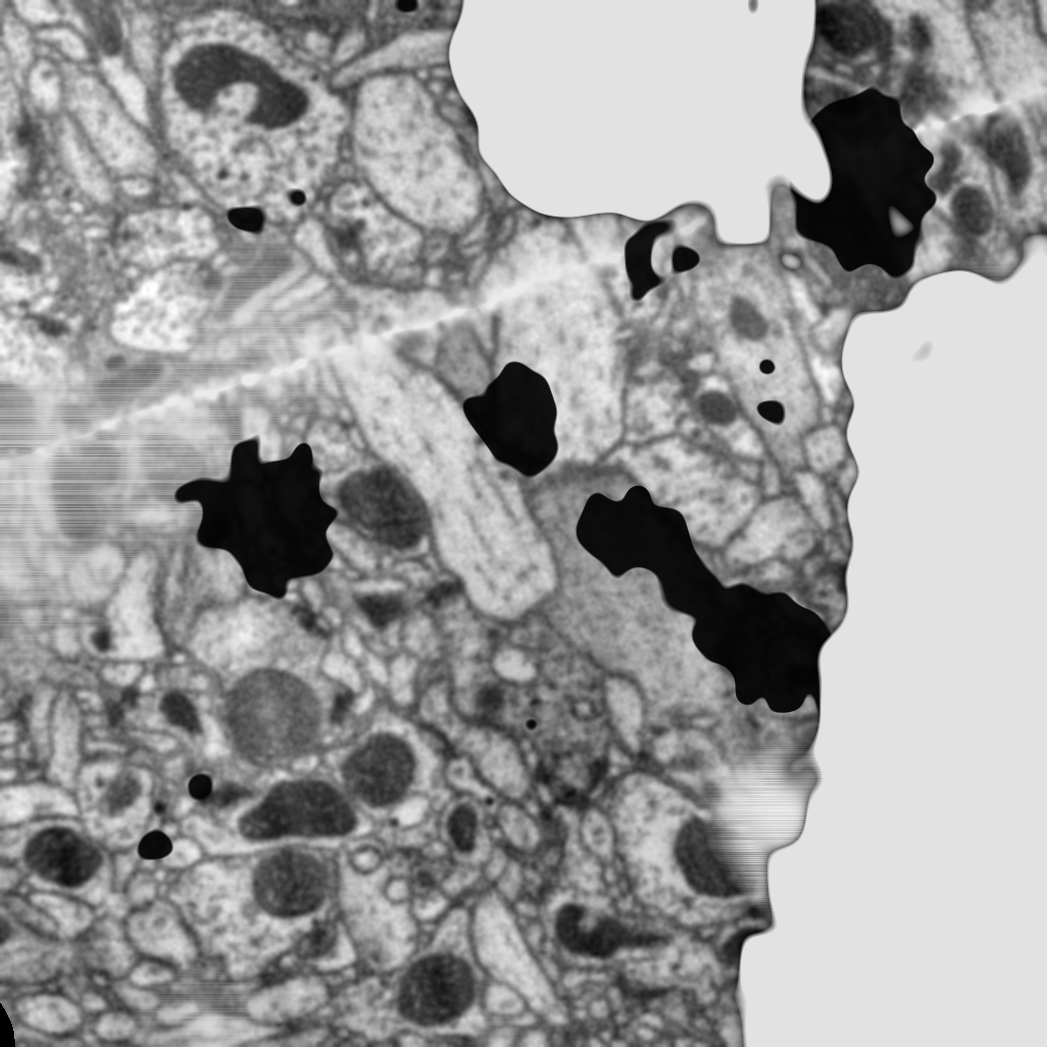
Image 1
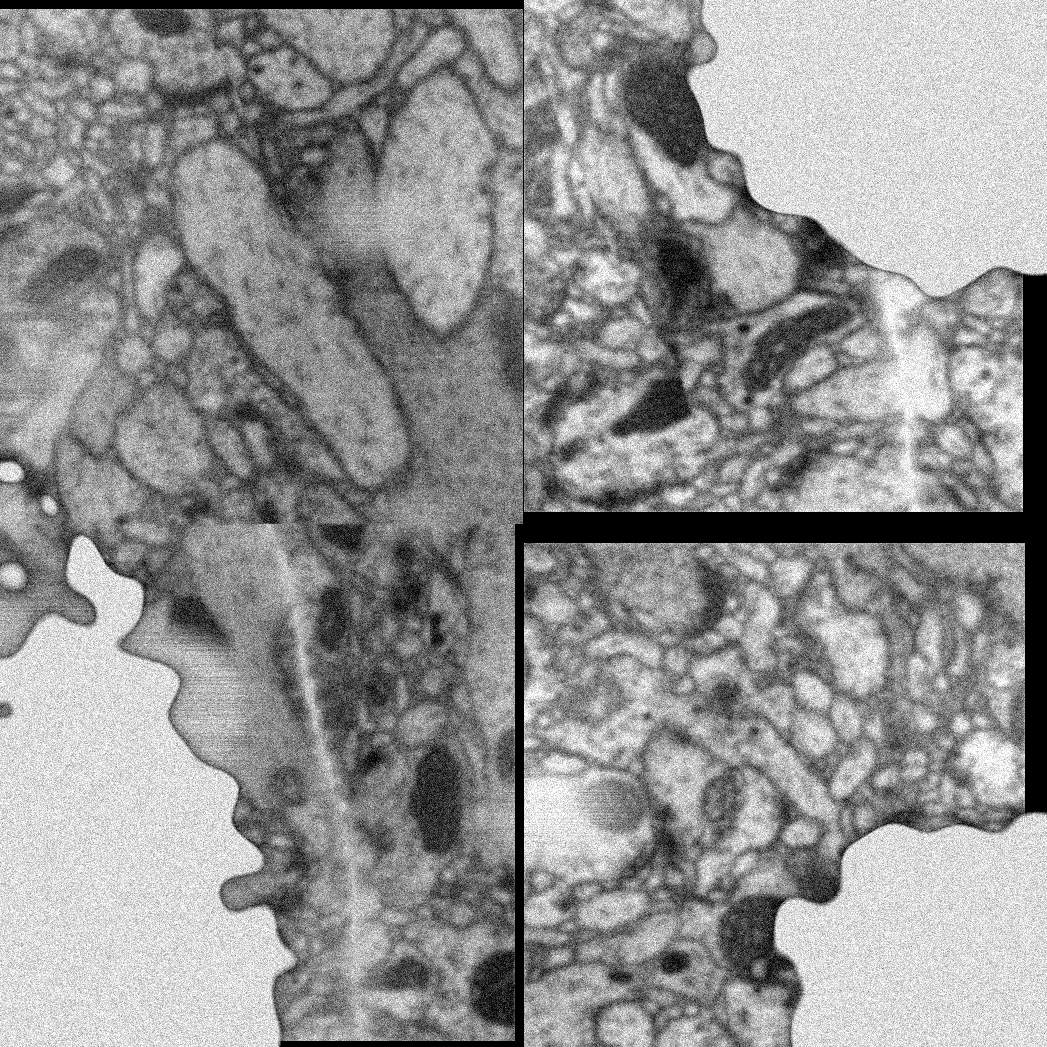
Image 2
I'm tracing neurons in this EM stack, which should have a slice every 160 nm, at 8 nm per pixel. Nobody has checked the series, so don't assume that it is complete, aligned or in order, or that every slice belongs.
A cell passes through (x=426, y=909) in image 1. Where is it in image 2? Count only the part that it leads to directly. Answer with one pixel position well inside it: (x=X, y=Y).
(x=800, y=833)

